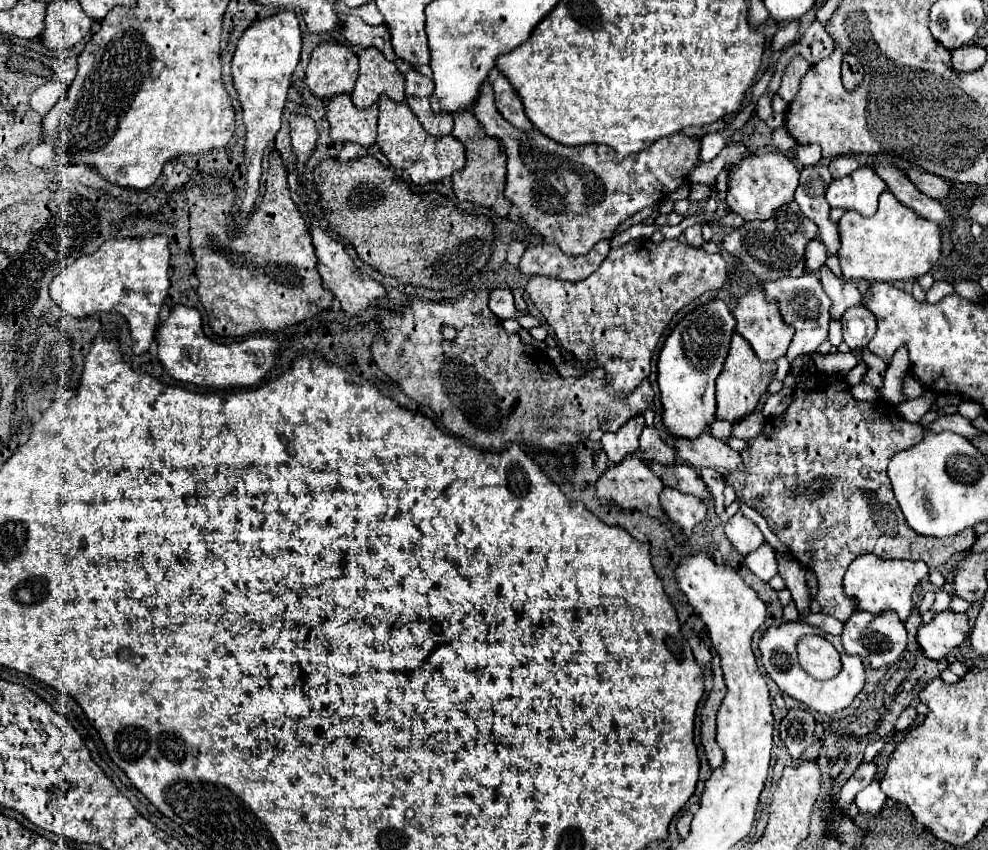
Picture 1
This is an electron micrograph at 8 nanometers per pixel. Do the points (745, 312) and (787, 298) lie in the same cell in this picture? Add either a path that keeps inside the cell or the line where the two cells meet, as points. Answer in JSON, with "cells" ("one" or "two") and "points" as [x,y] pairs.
{"cells":"two","points":[[762,282],[767,300],[776,300],[778,302],[778,307],[784,321],[795,330],[794,338],[788,347],[786,356]]}

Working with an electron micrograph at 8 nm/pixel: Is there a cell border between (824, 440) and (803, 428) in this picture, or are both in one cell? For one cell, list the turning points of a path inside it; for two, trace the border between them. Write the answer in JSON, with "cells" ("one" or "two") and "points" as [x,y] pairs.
{"cells":"one","points":[[811,439]]}

